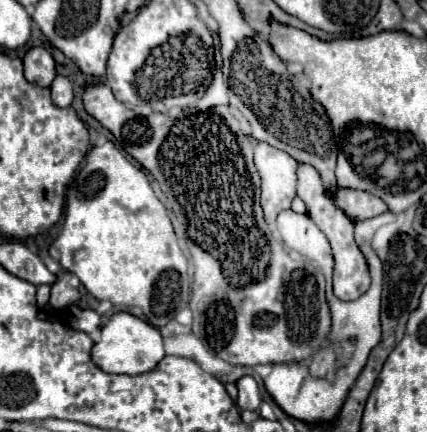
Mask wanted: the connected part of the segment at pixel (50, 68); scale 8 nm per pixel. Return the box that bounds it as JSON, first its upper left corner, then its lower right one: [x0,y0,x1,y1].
[23,46,57,86]

